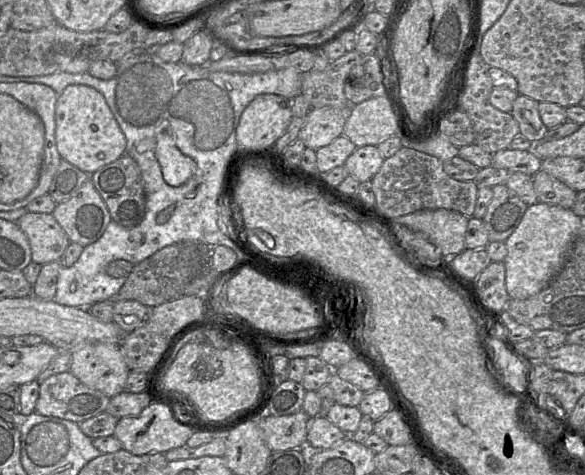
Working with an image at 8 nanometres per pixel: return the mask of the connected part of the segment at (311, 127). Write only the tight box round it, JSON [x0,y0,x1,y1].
[298,107,347,150]

